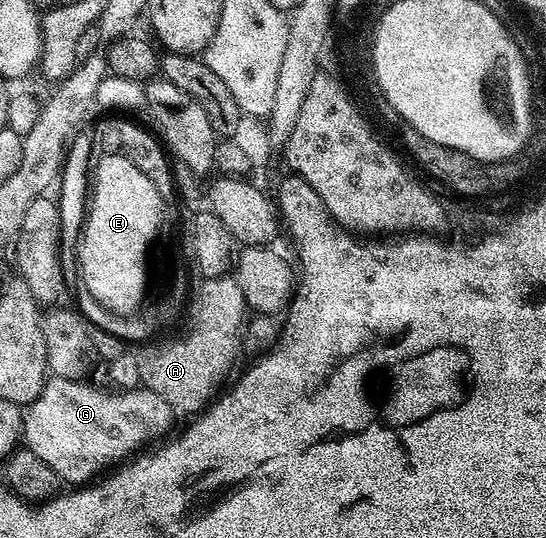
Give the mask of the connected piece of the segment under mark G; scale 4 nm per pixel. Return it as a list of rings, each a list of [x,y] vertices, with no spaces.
[[[49,377],[36,401],[29,402],[23,411],[23,445],[50,464],[64,484],[89,483],[105,468],[121,463],[148,444],[143,442],[159,439],[159,434],[170,429],[174,421],[170,404],[158,392],[137,388],[107,394],[86,383],[75,378]]]

